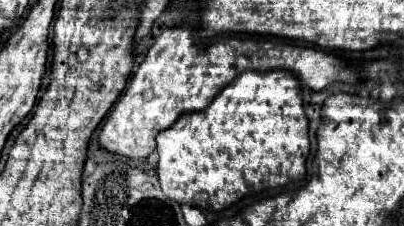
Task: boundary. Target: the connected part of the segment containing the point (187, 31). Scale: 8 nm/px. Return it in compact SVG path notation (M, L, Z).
M183 21L175 27L165 27L155 39L155 45L145 55L143 63L131 77L127 89L117 99L111 109L99 141L101 147L127 155L145 159L155 149L155 135L175 123L181 113L205 109L211 99L231 83L241 71L269 71L269 69L289 69L299 75L303 87L321 91L329 81L357 81L355 69L349 69L343 59L329 53L299 47L291 43L281 43L281 39L265 37L213 37L209 41L197 41L193 37L196 22Z

